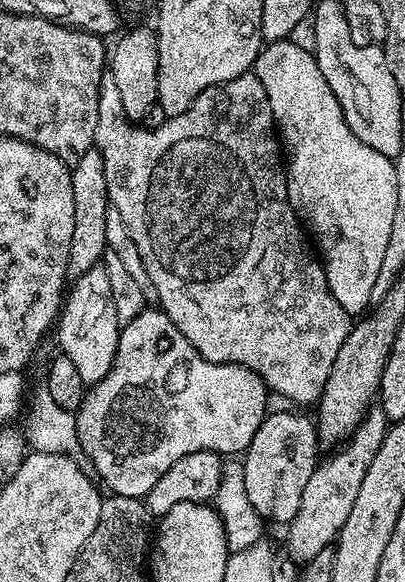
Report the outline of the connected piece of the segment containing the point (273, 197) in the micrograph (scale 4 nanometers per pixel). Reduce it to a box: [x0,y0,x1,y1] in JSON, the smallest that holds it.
[94,73,352,404]

